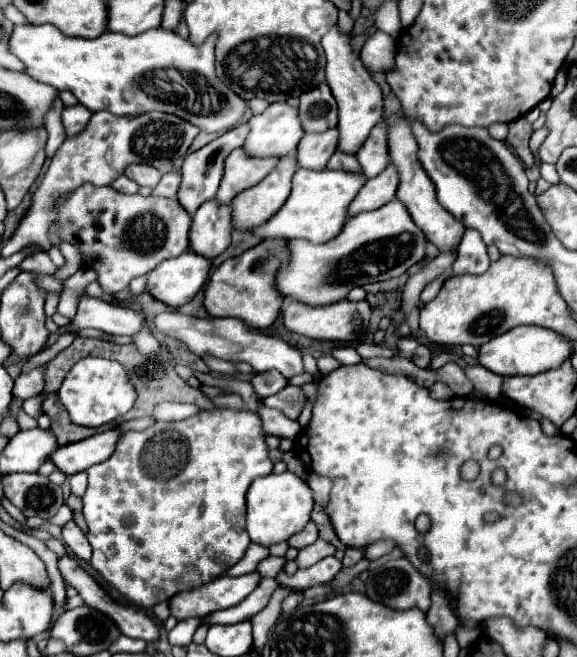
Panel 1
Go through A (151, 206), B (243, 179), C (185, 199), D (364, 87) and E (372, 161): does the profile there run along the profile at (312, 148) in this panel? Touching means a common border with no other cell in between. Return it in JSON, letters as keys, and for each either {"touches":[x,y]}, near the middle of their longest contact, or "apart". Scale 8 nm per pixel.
{"A":"apart","B":"apart","C":"apart","D":{"touches":[338,136]},"E":"apart"}

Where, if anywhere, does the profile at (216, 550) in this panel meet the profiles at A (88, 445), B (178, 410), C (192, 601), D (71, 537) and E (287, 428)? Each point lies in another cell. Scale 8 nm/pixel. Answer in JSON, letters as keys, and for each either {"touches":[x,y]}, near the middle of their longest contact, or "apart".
{"A":{"touches":[109,456]},"B":{"touches":[178,420]},"C":{"touches":[195,589]},"D":{"touches":[90,546]},"E":{"touches":[261,423]}}

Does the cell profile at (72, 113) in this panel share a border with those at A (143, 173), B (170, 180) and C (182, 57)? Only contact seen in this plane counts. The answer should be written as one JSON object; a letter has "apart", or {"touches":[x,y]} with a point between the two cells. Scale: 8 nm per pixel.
{"A":"apart","B":"apart","C":{"touches":[86,107]}}

